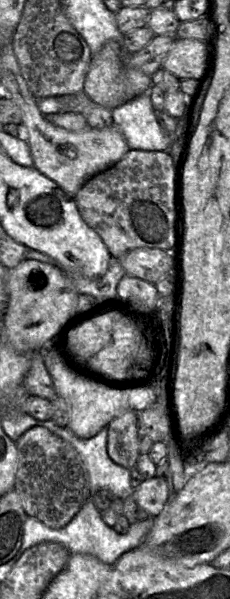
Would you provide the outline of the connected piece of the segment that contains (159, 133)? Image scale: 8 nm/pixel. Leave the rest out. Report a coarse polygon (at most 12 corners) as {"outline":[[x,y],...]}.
{"outline":[[150,89],[112,110],[130,150],[167,152]]}

